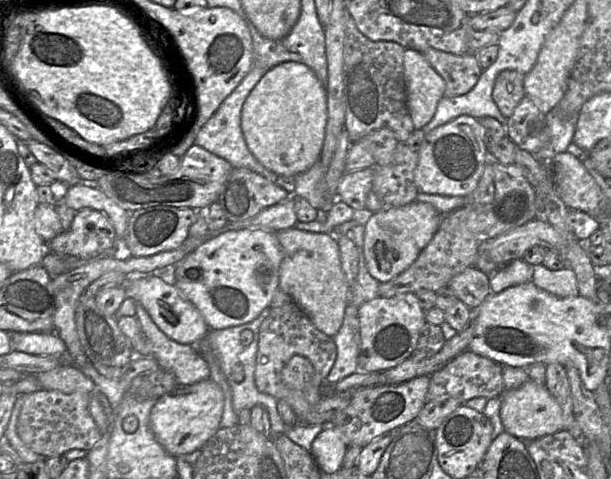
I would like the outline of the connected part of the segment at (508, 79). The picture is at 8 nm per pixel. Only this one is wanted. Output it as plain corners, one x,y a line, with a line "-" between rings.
503,70
496,78
492,98
507,119
526,95
523,83
524,74
515,70

